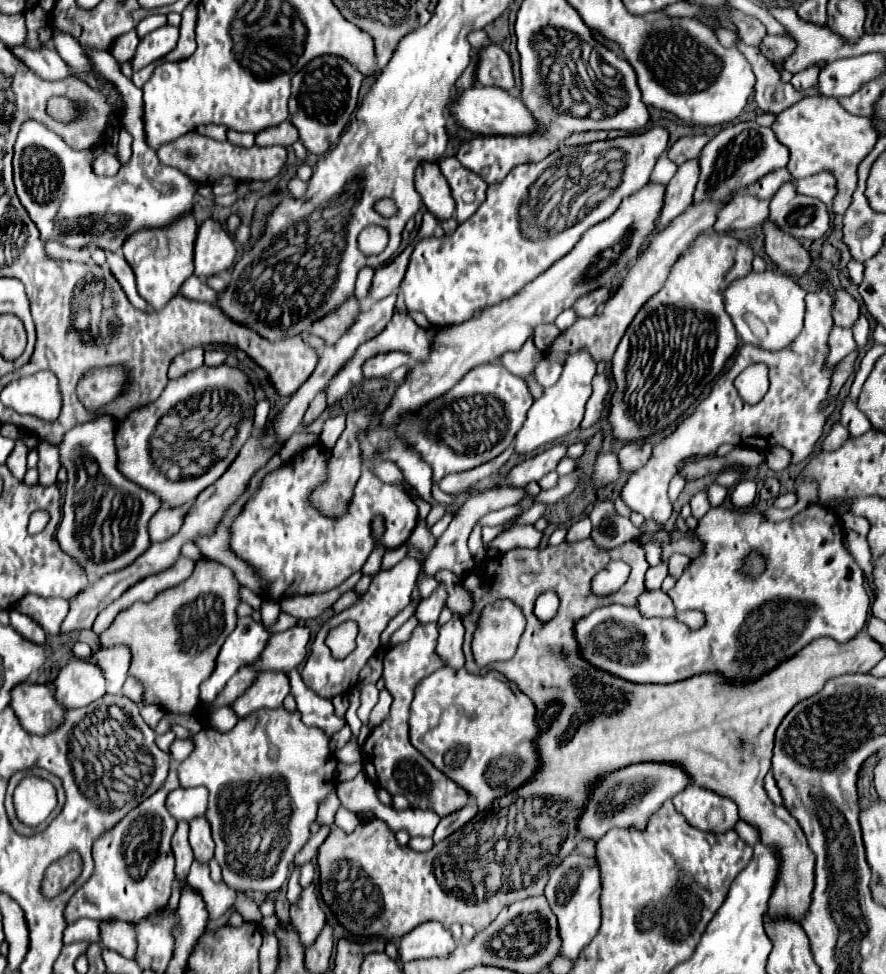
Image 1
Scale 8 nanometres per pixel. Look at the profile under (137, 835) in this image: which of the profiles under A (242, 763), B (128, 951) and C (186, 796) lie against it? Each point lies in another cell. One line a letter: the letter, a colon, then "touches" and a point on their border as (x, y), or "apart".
A: touches (177, 774)
B: touches (119, 920)
C: touches (166, 806)

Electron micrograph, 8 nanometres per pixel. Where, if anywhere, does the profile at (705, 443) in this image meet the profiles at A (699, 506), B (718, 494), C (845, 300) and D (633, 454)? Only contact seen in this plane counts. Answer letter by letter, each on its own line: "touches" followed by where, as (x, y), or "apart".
A: apart
B: apart
C: touches (831, 310)
D: touches (646, 462)

